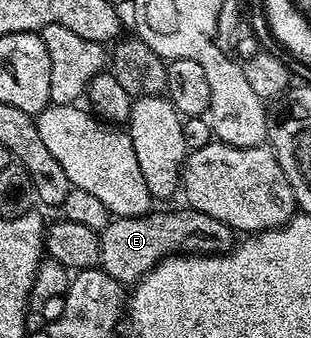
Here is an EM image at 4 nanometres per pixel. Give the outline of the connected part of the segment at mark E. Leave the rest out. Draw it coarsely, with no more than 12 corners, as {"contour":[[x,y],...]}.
{"contour":[[191,207],[111,218],[100,270],[133,285],[172,254],[228,251],[236,233]]}

